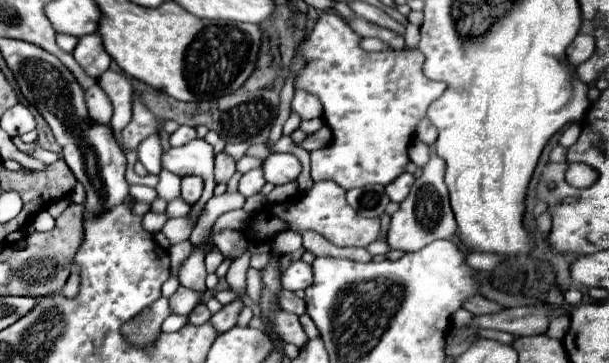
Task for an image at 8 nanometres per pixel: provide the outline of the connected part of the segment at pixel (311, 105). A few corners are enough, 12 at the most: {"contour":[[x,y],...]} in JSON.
{"contour":[[295,91],[291,111],[301,119],[321,117],[321,103],[305,91]]}

